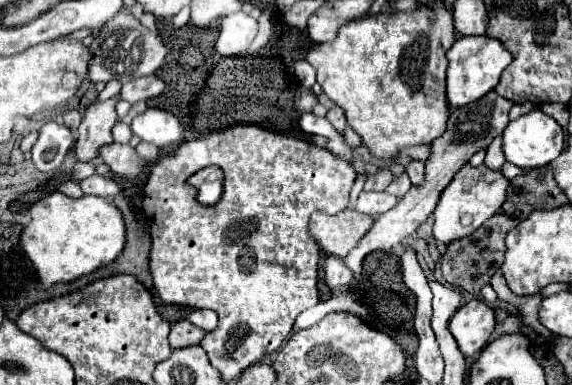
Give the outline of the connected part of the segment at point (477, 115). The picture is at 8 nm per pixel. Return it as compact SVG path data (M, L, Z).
M493 90L493 92L485 94L485 98L479 98L477 102L471 102L469 106L463 106L463 108L457 108L457 110L451 112L451 118L449 118L449 124L447 124L445 134L439 136L439 138L431 144L433 154L429 156L429 160L427 160L427 164L425 164L425 180L423 180L423 184L421 184L419 188L413 186L413 188L399 200L397 206L393 206L393 208L387 210L385 214L379 214L379 216L375 218L373 228L371 228L371 230L361 238L361 242L345 256L345 264L355 272L355 278L353 278L351 288L349 288L343 296L333 296L333 298L329 298L329 300L325 300L325 302L319 302L317 306L313 306L313 308L301 312L301 314L297 316L297 320L295 320L295 324L293 324L293 332L301 332L301 330L313 326L315 322L319 322L325 314L329 314L329 310L331 310L329 306L333 306L333 312L339 312L339 310L351 312L351 314L355 314L355 316L359 316L359 318L363 318L363 320L369 322L371 310L369 310L367 306L359 304L359 300L355 300L355 296L353 296L355 284L357 284L357 280L359 280L359 276L361 276L361 262L363 262L363 258L365 258L369 252L373 252L373 250L391 250L395 244L399 244L399 242L403 242L407 236L411 236L411 234L429 218L429 214L431 214L431 212L435 210L435 206L437 206L437 200L439 200L441 190L451 182L451 178L457 174L457 170L459 170L465 162L469 162L469 158L471 158L477 150L487 148L487 146L491 144L491 140L505 130L505 126L509 124L507 112L509 112L511 106L513 106L513 104L511 104L509 100L501 98L501 96Z

